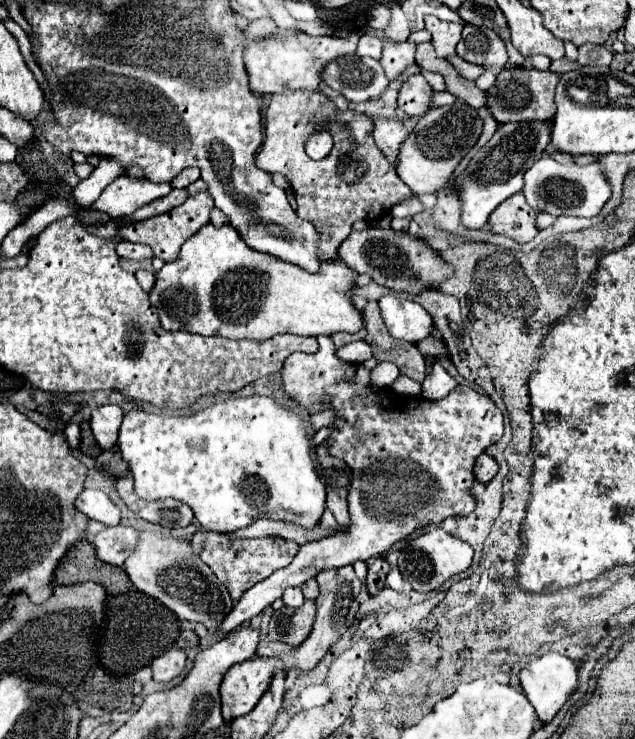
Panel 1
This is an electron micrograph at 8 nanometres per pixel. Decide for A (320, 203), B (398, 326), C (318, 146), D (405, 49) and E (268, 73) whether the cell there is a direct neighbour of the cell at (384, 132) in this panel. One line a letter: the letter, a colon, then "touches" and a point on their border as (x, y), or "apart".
A: touches (377, 146)
B: apart
C: apart
D: apart
E: apart

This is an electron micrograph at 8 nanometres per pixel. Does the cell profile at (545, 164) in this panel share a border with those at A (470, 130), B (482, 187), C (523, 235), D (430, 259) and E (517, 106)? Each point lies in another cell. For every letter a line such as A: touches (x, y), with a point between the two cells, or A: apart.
A: apart
B: touches (527, 170)
C: touches (527, 202)
D: apart
E: apart

